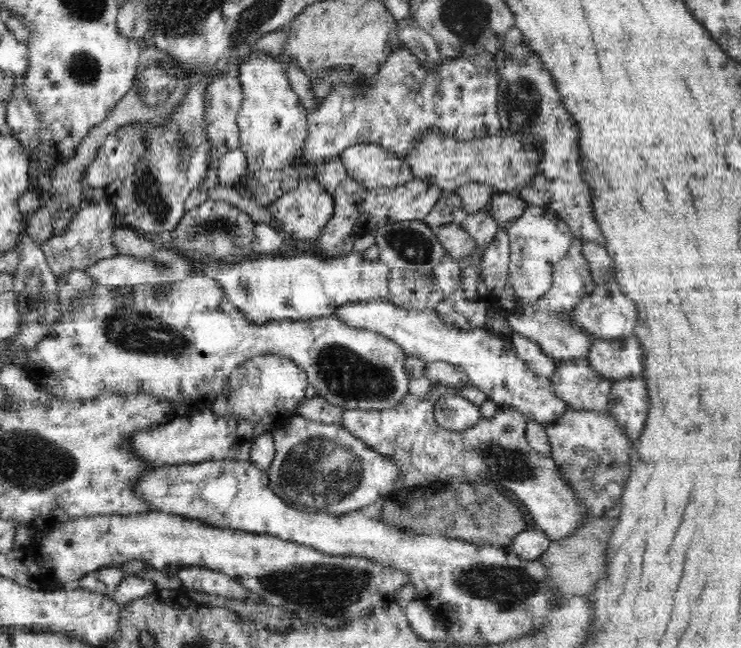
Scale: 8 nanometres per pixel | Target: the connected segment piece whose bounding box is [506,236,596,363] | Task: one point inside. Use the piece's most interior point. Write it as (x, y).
(542, 322)

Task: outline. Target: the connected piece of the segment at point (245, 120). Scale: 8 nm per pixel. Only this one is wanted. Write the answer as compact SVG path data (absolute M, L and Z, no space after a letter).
M251 52L249 59L239 67L239 79L242 83L243 101L237 114L240 148L246 153L248 170L271 171L285 170L294 164L296 154L304 148L308 138L308 110L302 104L300 97L294 92L286 76L284 62L263 52Z

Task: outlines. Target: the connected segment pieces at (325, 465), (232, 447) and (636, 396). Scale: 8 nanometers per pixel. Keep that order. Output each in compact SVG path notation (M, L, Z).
M300 414L270 432L276 454L267 469L269 486L287 505L302 512L343 515L392 496L400 488L399 468L340 424L320 424Z
M209 410L192 416L176 417L158 428L136 432L130 441L132 449L144 461L173 465L217 460L248 461L254 440L256 434L252 423L232 415L216 415Z
M643 376L613 383L608 401L608 412L633 441L638 439L644 430L648 409L648 391Z

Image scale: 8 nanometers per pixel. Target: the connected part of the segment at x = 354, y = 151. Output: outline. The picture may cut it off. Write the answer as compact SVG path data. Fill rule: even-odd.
M378 145L350 146L343 150L338 160L342 161L348 179L354 179L369 189L392 188L414 178L406 161Z

